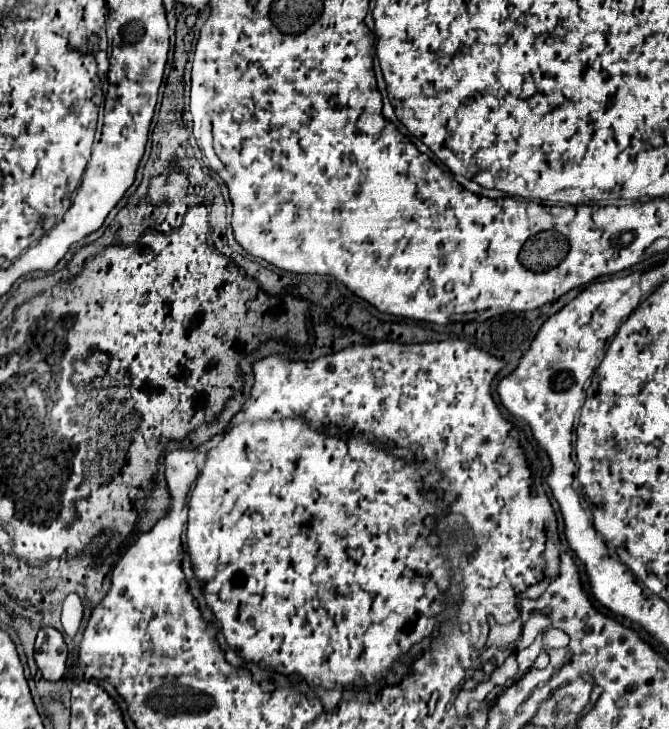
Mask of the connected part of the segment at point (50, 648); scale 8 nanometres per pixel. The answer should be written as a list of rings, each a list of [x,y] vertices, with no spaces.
[[[50,626],[42,628],[36,638],[34,658],[42,676],[48,682],[58,682],[66,672],[66,658],[68,658],[68,646],[64,642],[62,632]]]

